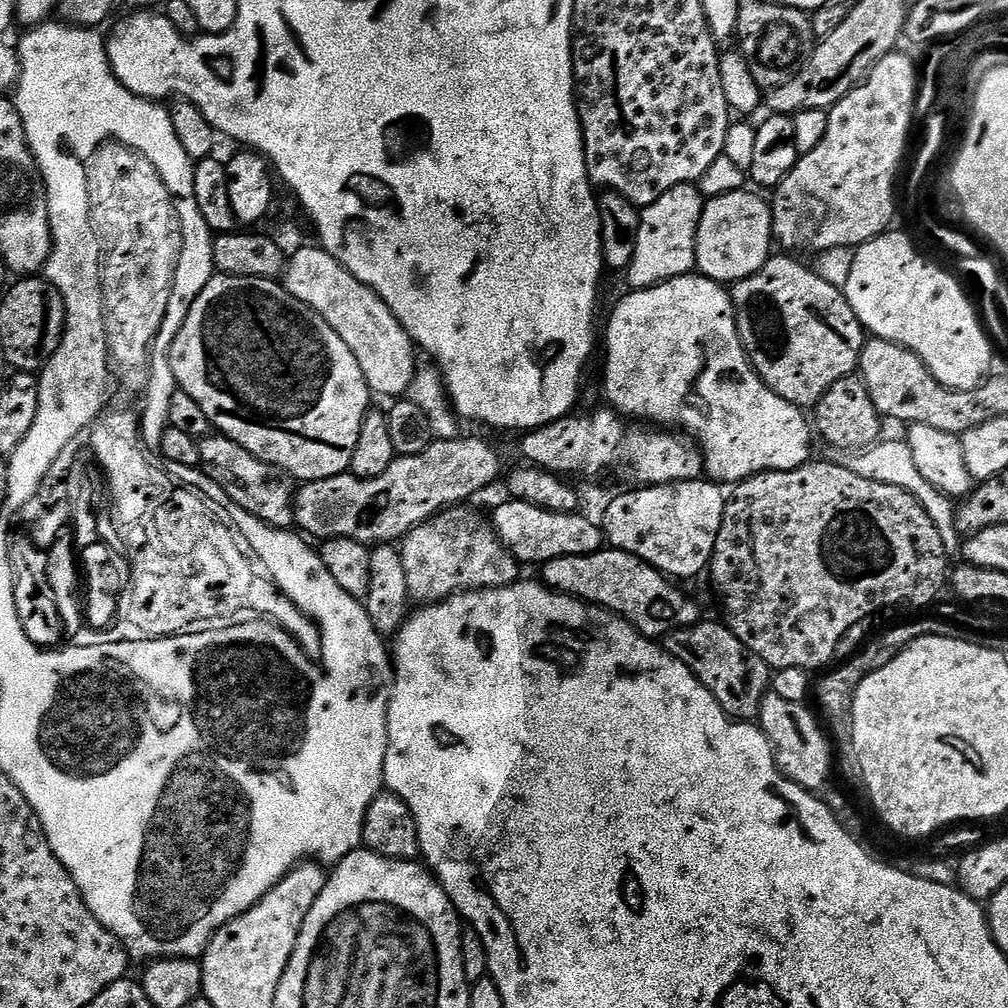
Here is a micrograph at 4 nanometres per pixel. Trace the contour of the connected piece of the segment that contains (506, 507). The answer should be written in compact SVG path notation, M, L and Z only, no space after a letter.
M511 498L505 499L505 504L500 504L490 515L492 529L496 536L508 548L508 553L521 565L537 564L543 566L550 563L554 558L563 556L589 556L595 552L601 551L605 547L604 530L599 523L596 524L588 516L580 516L579 511L570 514L554 514L550 510L542 510L538 506L530 506L530 502L518 502Z

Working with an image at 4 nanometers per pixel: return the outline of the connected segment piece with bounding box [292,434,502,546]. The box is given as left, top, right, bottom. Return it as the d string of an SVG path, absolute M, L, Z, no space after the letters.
M465 434L453 440L433 439L432 444L422 450L422 454L397 456L390 470L386 470L386 474L378 474L378 478L359 480L354 475L345 474L301 483L296 490L296 501L292 504L296 515L294 524L305 537L317 536L317 541L320 542L334 538L354 538L354 542L369 546L391 545L393 542L403 541L407 532L426 523L445 508L468 502L471 496L476 496L483 488L490 487L499 476L501 479L502 468L500 472L500 456L494 445Z

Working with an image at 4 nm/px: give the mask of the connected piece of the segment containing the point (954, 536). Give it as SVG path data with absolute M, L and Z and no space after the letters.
M881 438L874 444L859 450L836 450L831 453L831 463L842 466L846 470L854 470L854 474L859 474L862 478L870 478L870 482L882 482L890 486L898 486L902 490L909 492L916 501L930 514L930 522L938 526L938 534L942 534L942 546L946 546L949 557L956 558L962 552L962 534L956 528L956 508L953 497L944 496L926 478L922 478L918 471L918 465L914 463L914 457L910 455L910 446L903 439L887 440Z

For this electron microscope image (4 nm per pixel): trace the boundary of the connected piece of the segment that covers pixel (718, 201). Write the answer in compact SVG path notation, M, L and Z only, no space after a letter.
M741 190L713 196L705 203L696 231L696 268L711 280L744 280L768 261L773 251L772 210L767 199L755 191Z

